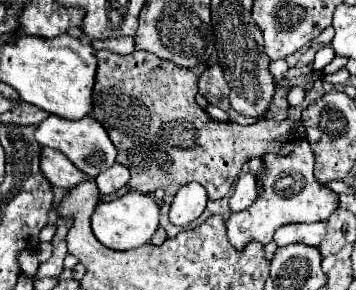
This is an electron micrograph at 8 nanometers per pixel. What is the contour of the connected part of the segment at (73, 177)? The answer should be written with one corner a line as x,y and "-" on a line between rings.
42,150
42,158
40,158
40,168
44,172
44,176
52,182
52,186
60,186
60,188
74,188
84,180
90,180
88,174
76,170
76,166
72,166
72,162
56,152
56,150

